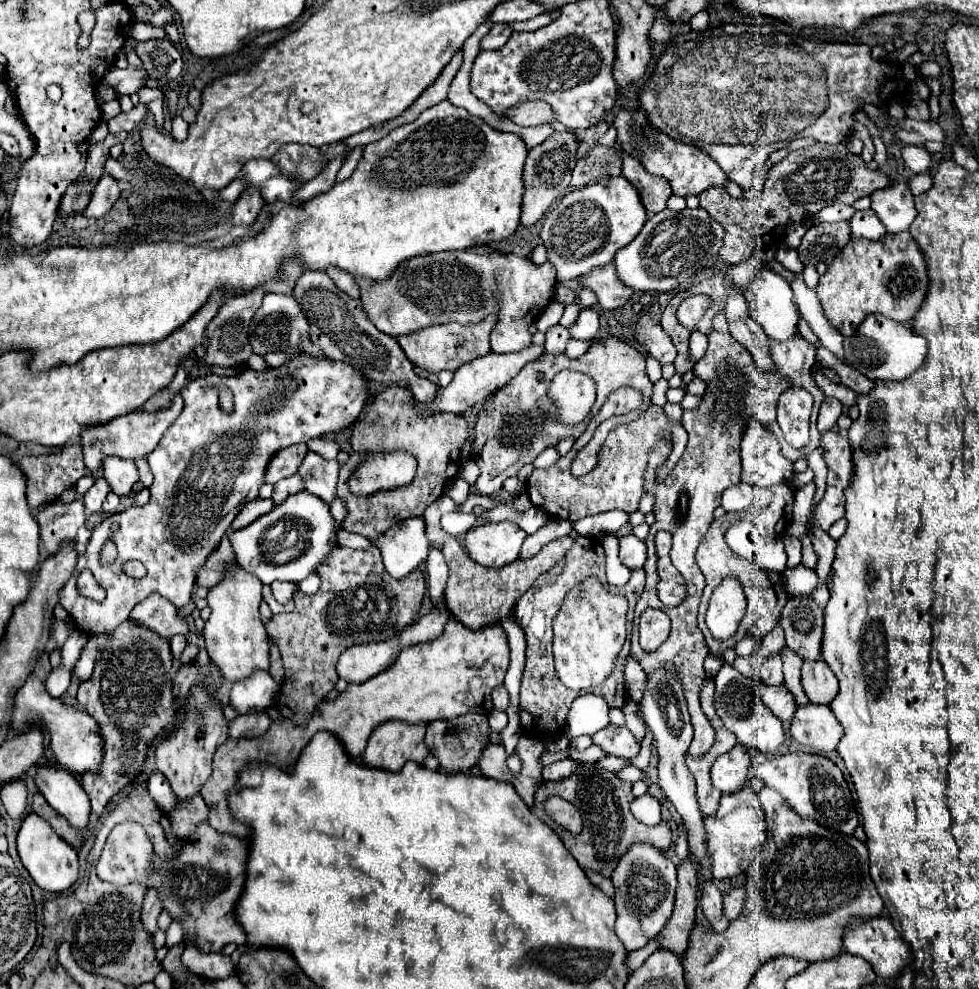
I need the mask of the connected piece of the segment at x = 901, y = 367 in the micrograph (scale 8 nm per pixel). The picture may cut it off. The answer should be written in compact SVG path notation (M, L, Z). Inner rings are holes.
M869 314L857 328L857 332L849 338L845 338L845 358L843 362L863 376L877 380L877 378L893 378L903 380L909 374L917 370L917 366L923 364L927 354L925 338L913 334L913 330L907 324L889 320L881 314Z

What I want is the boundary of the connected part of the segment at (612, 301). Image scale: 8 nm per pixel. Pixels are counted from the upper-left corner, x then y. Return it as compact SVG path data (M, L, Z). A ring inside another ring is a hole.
M603 266L601 270L593 270L593 274L585 274L581 278L577 278L579 288L587 288L591 292L595 292L597 302L603 310L613 310L623 306L631 296L633 290L629 292L629 288L621 282L617 282L617 274L615 274L615 266Z

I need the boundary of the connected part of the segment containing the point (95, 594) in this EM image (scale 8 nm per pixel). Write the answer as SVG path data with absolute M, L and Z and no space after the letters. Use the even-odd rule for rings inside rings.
M93 578L81 580L81 582L79 582L79 590L81 590L81 594L85 594L85 596L97 600L97 602L103 602L103 600L105 600L105 590L103 590Z

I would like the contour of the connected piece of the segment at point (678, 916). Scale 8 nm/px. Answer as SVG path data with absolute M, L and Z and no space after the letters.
M685 860L679 866L679 884L675 896L675 910L667 926L663 926L661 934L657 936L659 948L665 948L677 956L687 950L689 932L695 922L695 908L697 908L697 874L691 860Z

